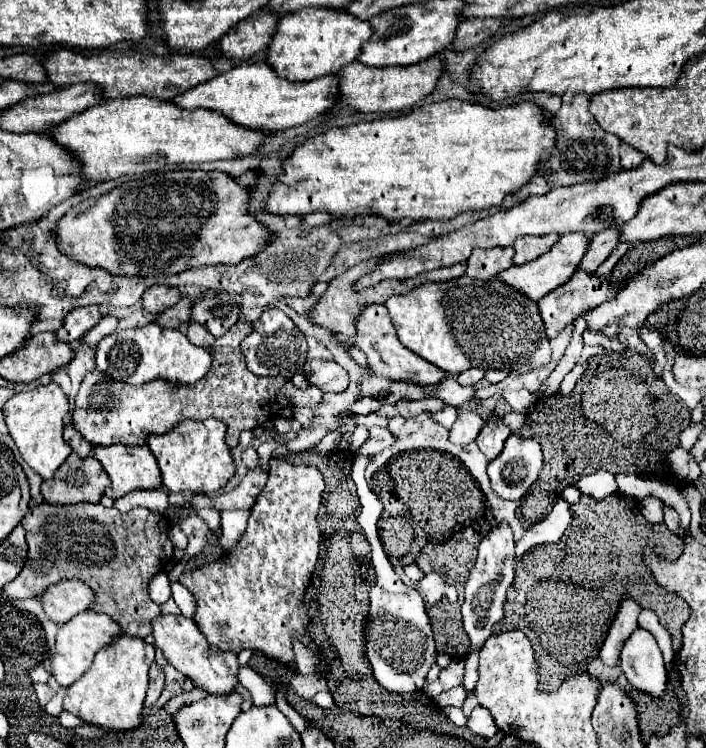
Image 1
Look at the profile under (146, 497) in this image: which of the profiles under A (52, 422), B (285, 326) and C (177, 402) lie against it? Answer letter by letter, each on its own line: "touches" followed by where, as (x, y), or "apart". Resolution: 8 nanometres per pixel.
A: apart
B: apart
C: apart

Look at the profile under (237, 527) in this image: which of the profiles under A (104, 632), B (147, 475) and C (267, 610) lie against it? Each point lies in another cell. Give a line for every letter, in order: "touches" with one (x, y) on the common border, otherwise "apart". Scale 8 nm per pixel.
A: apart
B: apart
C: touches (242, 534)

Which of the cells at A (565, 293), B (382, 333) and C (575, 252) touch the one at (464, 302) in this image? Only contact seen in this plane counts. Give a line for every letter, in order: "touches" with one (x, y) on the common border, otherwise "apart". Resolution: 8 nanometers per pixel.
A: touches (541, 320)
B: touches (406, 346)
C: touches (515, 289)

